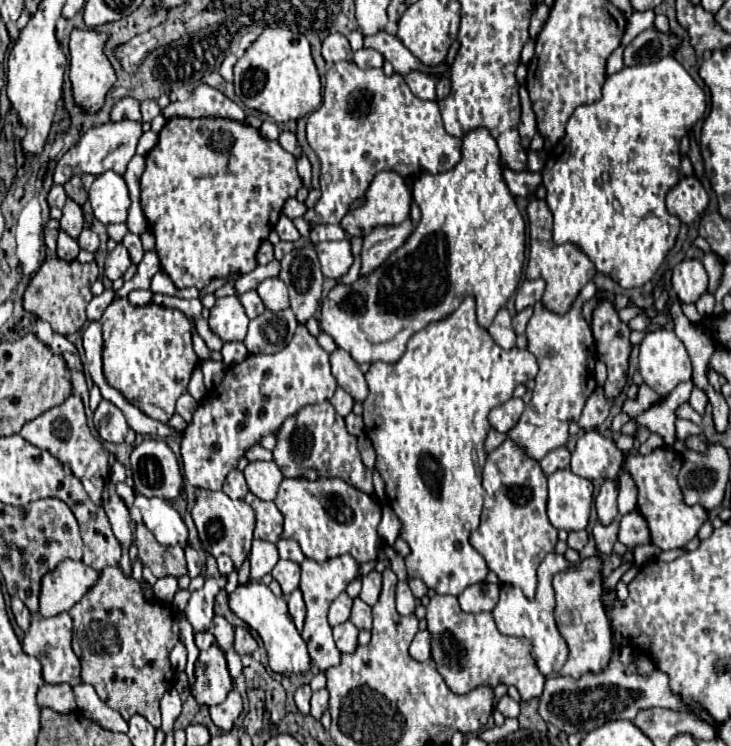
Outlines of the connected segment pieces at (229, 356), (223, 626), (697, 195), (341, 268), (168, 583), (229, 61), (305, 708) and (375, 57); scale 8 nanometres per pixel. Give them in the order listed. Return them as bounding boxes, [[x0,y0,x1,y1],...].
[[221,342,249,368],[209,616,233,652],[667,176,709,224],[315,238,353,280],[153,578,179,604],[221,54,237,82],[295,684,311,716],[353,48,385,68]]

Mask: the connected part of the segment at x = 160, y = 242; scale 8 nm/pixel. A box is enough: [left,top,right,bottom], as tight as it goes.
[139,118,301,288]

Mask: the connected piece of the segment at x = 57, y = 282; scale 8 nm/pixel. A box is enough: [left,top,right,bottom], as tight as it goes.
[23,258,97,336]

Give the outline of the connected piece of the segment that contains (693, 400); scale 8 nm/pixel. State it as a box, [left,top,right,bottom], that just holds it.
[689,388,707,414]

